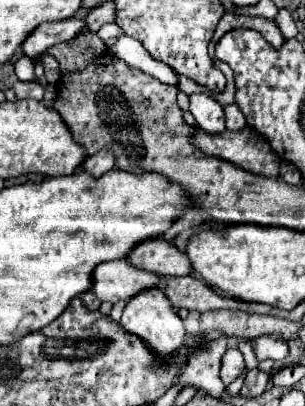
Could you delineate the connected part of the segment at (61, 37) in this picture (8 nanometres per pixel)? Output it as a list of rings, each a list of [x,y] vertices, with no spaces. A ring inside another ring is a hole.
[[[70,17],[70,19],[64,19],[64,21],[44,23],[36,29],[36,33],[30,33],[28,41],[24,41],[24,45],[22,45],[22,51],[24,51],[26,57],[34,59],[36,55],[44,53],[52,45],[78,37],[78,33],[82,33],[84,27],[86,27],[86,21],[80,19],[80,17]]]

